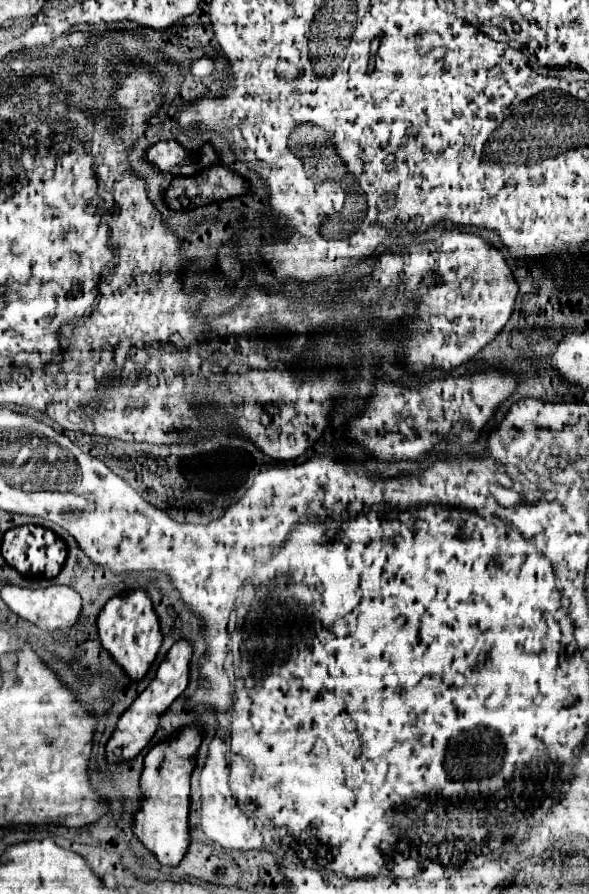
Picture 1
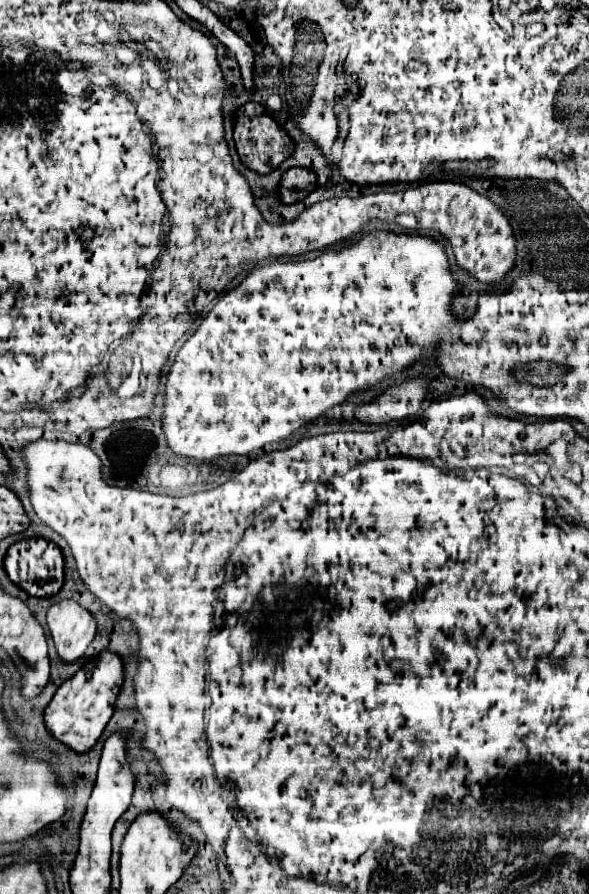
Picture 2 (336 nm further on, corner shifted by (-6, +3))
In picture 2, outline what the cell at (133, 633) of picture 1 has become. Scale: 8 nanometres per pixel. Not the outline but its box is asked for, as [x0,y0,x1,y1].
[43,651,123,753]

